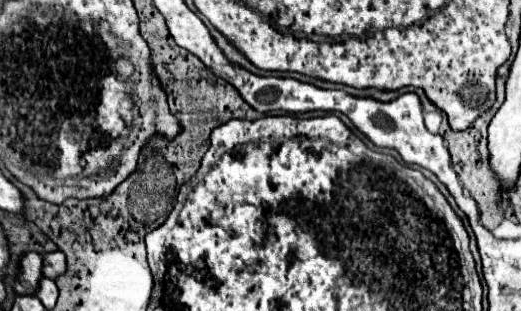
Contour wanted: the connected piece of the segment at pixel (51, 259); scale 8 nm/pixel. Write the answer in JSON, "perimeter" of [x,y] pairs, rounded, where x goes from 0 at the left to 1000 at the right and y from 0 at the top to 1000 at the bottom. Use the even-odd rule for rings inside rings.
{"perimeter":[[[109,804],[109,810],[83,823],[83,855],[86,855],[86,887],[106,900],[109,887],[117,887],[125,875],[125,855],[129,855],[125,817],[117,804]]]}

